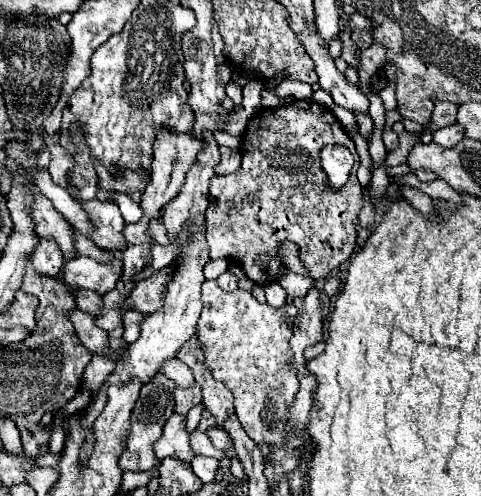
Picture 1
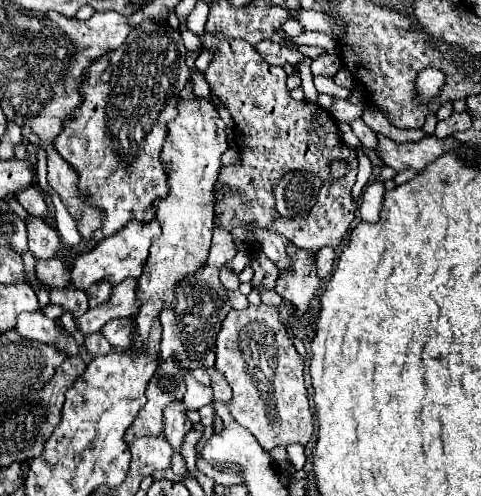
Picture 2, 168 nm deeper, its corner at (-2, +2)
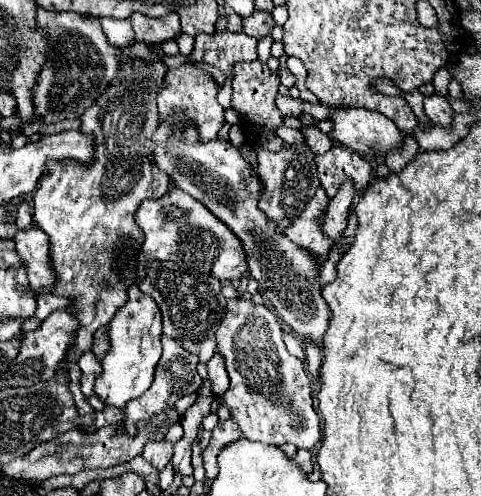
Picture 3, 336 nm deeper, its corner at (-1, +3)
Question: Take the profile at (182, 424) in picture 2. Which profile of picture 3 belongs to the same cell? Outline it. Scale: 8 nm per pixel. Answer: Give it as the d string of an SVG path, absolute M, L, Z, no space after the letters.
M159 441L159 443L147 443L145 451L143 451L143 459L149 461L155 469L163 471L165 465L171 461L173 457L173 445L169 441Z

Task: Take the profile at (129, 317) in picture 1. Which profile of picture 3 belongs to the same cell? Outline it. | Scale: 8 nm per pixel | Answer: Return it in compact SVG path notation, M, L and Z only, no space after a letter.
M97 331L93 337L95 337L95 339L93 339L93 347L91 347L91 351L95 353L97 359L101 359L101 357L107 353L107 349L109 349L109 337L107 337L105 331L103 331L103 335L99 335L99 331Z

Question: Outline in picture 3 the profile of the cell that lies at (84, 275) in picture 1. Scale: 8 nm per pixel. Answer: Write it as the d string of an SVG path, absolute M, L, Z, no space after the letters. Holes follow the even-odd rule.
M171 187L169 193L155 201L143 201L141 209L135 213L135 221L143 231L143 247L136 254L137 277L141 279L145 273L145 265L153 259L171 259L179 265L185 265L189 269L207 273L217 279L239 279L245 267L245 253L241 249L239 239L227 229L227 225L221 225L221 221L199 201L195 201L189 193ZM167 207L179 207L185 217L169 217Z

